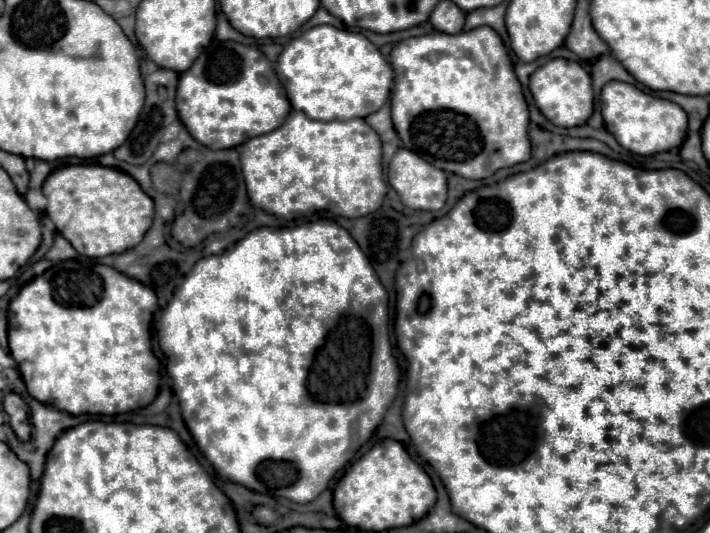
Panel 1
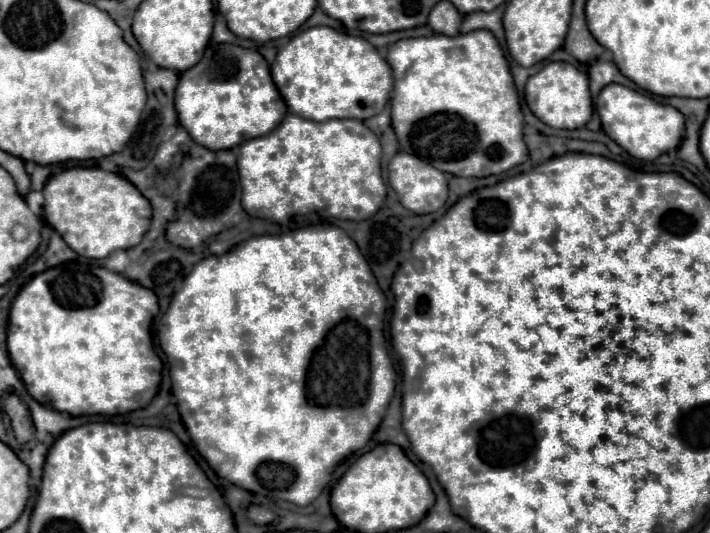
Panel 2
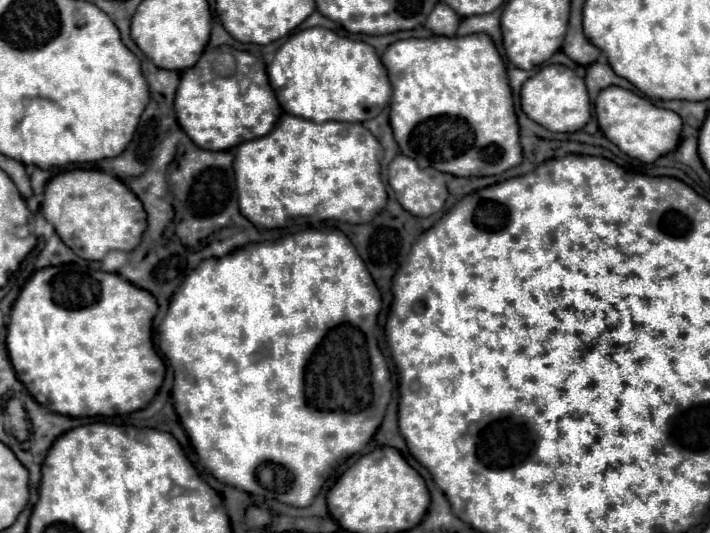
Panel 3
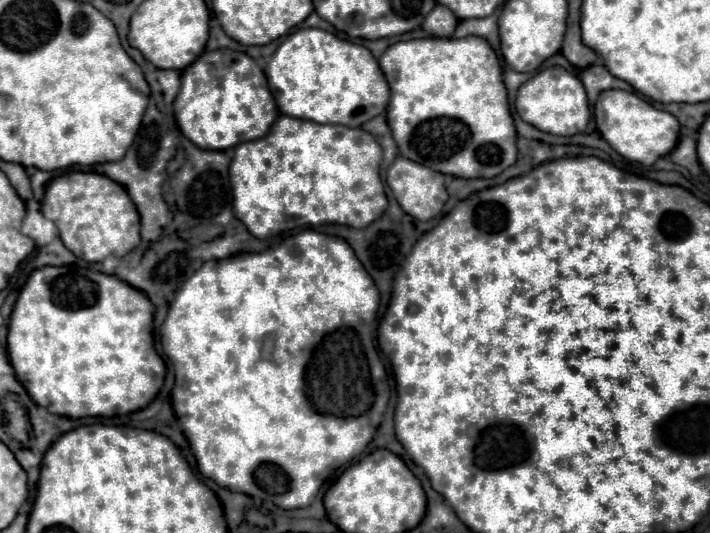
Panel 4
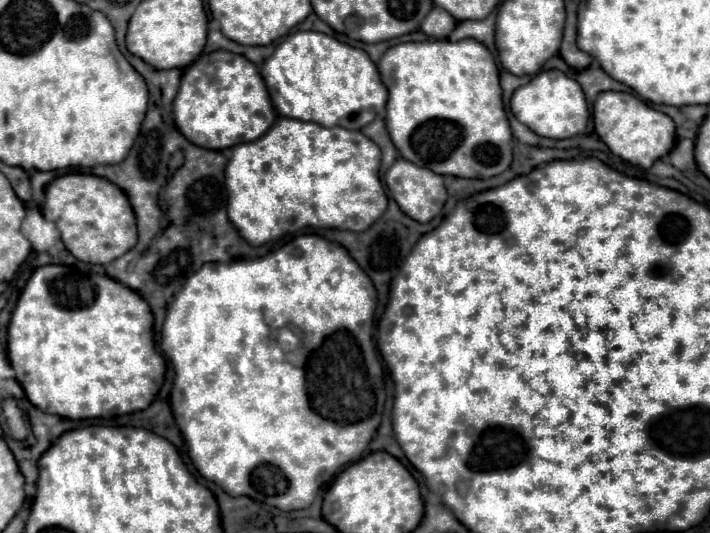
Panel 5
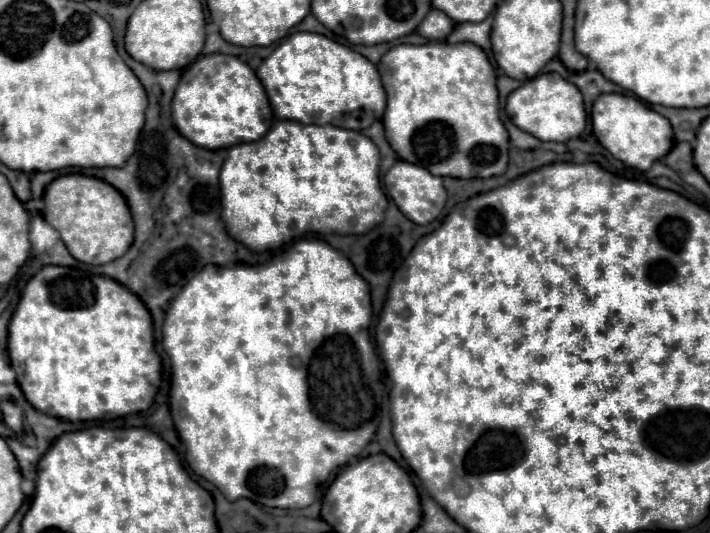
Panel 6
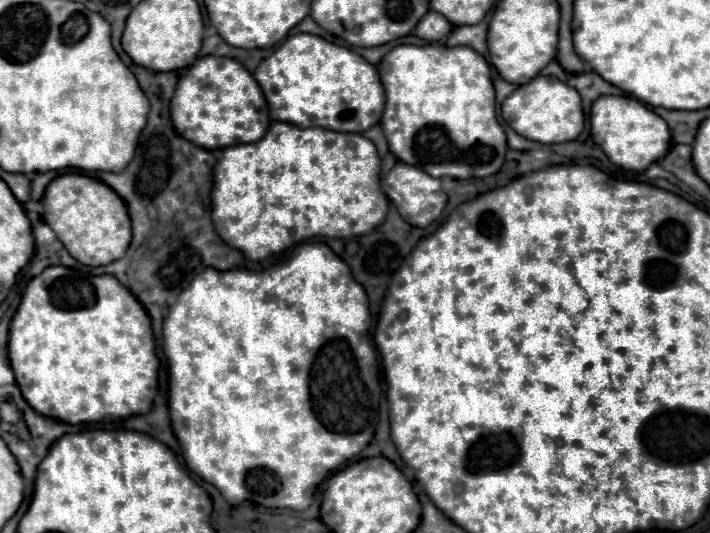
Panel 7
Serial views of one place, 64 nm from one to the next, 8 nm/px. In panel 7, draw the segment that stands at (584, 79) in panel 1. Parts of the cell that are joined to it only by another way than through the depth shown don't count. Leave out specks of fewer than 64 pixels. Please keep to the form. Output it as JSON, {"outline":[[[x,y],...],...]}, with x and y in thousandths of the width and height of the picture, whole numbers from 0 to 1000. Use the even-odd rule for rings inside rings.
{"outline":[[[755,143],[744,158],[727,165],[707,195],[707,221],[738,259],[763,270],[811,263],[823,240],[823,210],[814,169],[789,154],[783,143]]]}

